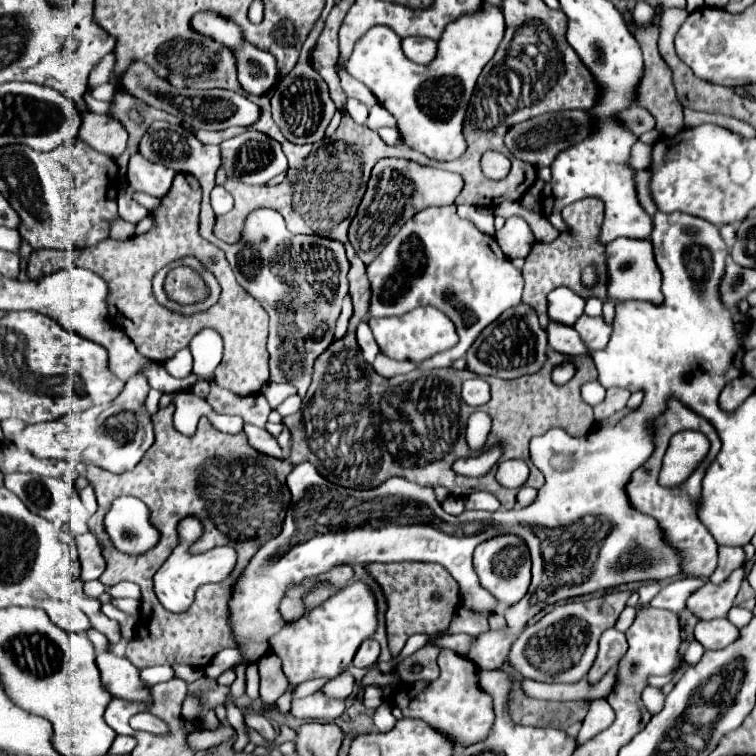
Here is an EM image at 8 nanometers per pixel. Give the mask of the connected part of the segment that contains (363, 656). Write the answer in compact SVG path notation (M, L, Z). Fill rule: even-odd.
M369 638L359 646L352 663L355 667L366 668L375 664L377 656L379 656L379 644L377 644L377 640Z

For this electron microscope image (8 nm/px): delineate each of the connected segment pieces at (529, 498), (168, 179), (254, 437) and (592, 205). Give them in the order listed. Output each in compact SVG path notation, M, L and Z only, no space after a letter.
M524 485L517 494L517 503L522 507L526 507L535 500L536 496L536 489Z
M141 152L131 154L127 180L137 192L147 192L151 196L165 196L171 190L175 170L169 170L163 164L151 164Z
M245 424L245 434L249 436L249 444L251 444L257 452L267 454L267 456L271 456L271 458L283 458L277 440L275 440L265 428L257 428L257 426L253 426L253 424Z
M595 197L585 198L563 208L561 215L567 224L567 232L561 232L549 244L535 242L523 266L523 302L536 311L539 323L544 329L550 321L546 312L547 294L559 286L569 286L569 278L579 278L587 264L605 262L605 244L599 240L599 228L603 222L603 202L599 202Z

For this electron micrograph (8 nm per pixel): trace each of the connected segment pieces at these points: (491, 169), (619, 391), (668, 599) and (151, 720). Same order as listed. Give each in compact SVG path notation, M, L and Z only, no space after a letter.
M487 152L483 156L483 160L481 160L481 168L483 168L483 172L485 172L487 178L501 180L501 178L505 178L509 174L511 164L509 164L509 160L503 154L499 154L499 152Z
M609 388L607 390L607 398L601 404L595 406L595 420L601 422L601 420L613 416L615 412L623 410L627 400L629 400L629 396L631 396L631 392L625 390L625 388Z
M695 576L673 580L671 584L661 588L661 592L649 602L649 606L661 608L661 610L671 610L671 612L679 614L685 608L687 596L691 592L695 592L697 588L701 588L703 584L705 584L705 580L703 578L695 578Z
M143 712L131 718L131 728L133 730L143 730L143 732L151 732L157 736L167 736L169 734L169 726L163 720L157 720L157 716Z

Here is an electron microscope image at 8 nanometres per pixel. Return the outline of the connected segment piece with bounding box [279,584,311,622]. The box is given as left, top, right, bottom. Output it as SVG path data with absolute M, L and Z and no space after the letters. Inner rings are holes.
M311 584L290 588L283 596L283 600L279 602L279 612L281 612L281 616L283 616L285 622L292 622L303 616L303 606L299 604L299 598L301 598L301 594L303 594L309 586L311 586Z

